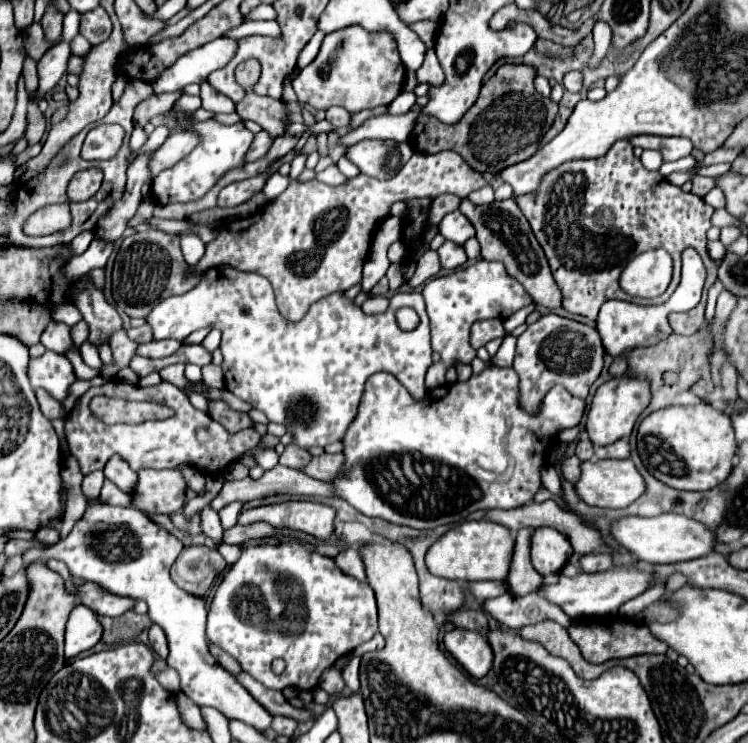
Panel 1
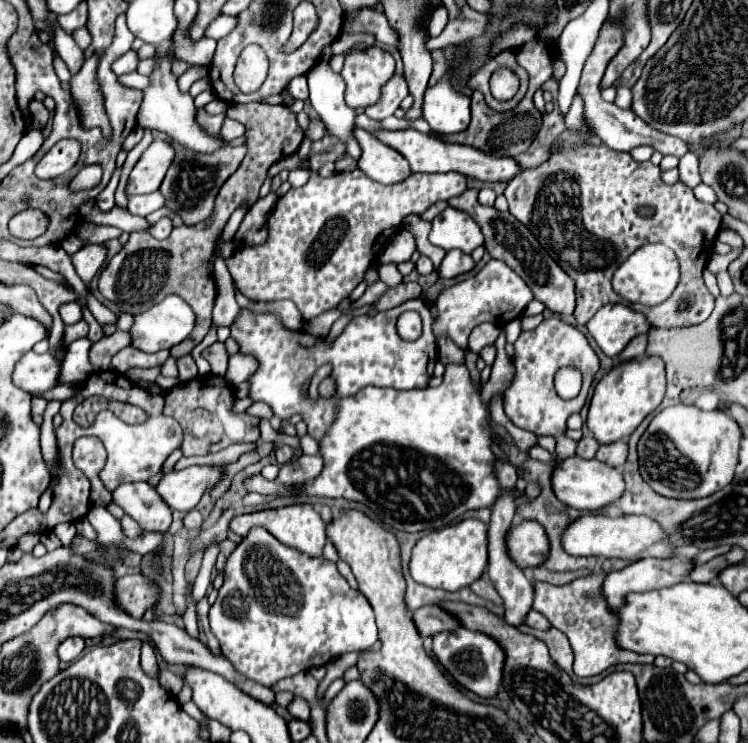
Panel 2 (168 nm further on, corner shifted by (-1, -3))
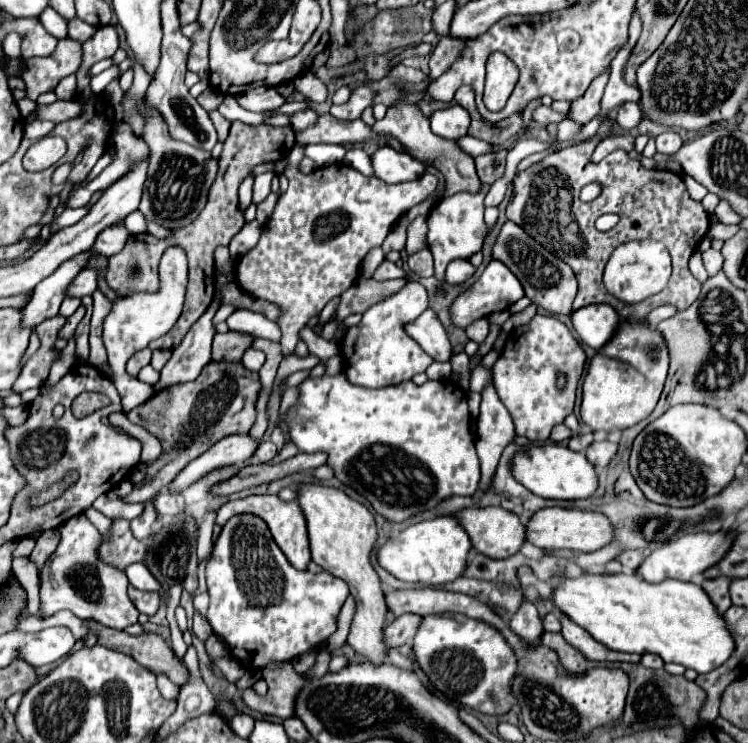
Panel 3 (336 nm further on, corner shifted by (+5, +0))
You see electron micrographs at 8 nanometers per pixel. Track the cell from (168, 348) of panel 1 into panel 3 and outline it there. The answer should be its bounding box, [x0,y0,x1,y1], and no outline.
[127,348,151,376]

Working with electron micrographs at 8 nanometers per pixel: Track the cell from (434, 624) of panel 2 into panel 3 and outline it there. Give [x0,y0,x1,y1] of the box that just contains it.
[385,614,423,646]

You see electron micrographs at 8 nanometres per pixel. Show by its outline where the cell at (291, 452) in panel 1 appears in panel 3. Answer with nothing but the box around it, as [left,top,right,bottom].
[255,440,277,462]

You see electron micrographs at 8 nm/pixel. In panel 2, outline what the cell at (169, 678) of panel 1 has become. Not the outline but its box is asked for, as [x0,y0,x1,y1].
[141,641,157,677]

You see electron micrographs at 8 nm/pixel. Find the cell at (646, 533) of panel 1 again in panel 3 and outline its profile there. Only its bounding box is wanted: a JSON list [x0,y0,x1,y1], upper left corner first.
[527,508,615,552]

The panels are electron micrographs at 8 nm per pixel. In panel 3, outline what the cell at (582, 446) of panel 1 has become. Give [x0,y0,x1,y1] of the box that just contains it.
[569,434,593,452]

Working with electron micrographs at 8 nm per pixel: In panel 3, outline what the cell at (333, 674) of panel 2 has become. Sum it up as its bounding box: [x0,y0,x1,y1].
[243,662,307,718]

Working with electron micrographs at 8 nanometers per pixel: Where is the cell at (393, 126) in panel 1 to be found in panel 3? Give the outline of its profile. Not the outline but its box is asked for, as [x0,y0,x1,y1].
[431,104,469,140]

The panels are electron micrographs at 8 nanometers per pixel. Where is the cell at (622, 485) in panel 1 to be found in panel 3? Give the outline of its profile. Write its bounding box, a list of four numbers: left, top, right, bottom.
[511,444,599,500]

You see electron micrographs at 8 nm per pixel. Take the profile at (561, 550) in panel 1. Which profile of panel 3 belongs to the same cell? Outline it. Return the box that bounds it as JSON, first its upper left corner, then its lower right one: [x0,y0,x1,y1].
[457,508,527,558]

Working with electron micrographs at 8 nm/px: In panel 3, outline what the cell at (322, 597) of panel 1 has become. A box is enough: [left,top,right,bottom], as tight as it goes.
[207,514,349,670]

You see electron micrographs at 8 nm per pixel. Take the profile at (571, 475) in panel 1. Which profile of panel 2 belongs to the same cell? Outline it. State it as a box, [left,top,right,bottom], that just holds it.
[503,317,599,461]

